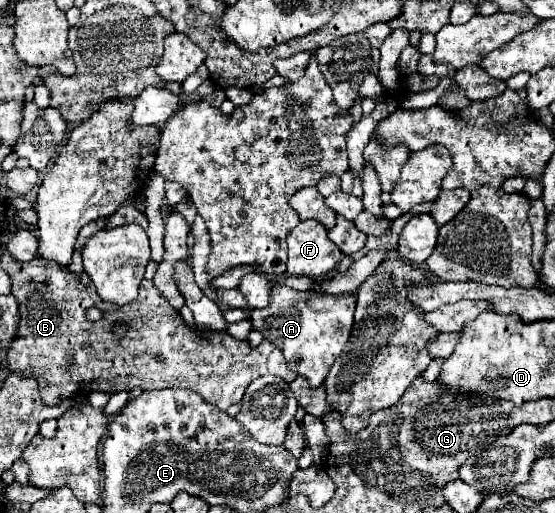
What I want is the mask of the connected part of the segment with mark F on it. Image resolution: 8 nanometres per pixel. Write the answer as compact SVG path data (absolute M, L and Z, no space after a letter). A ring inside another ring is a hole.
M300 221L296 229L288 235L288 273L290 275L306 275L312 279L320 279L338 267L342 259L342 251L328 239L328 233L318 221Z

